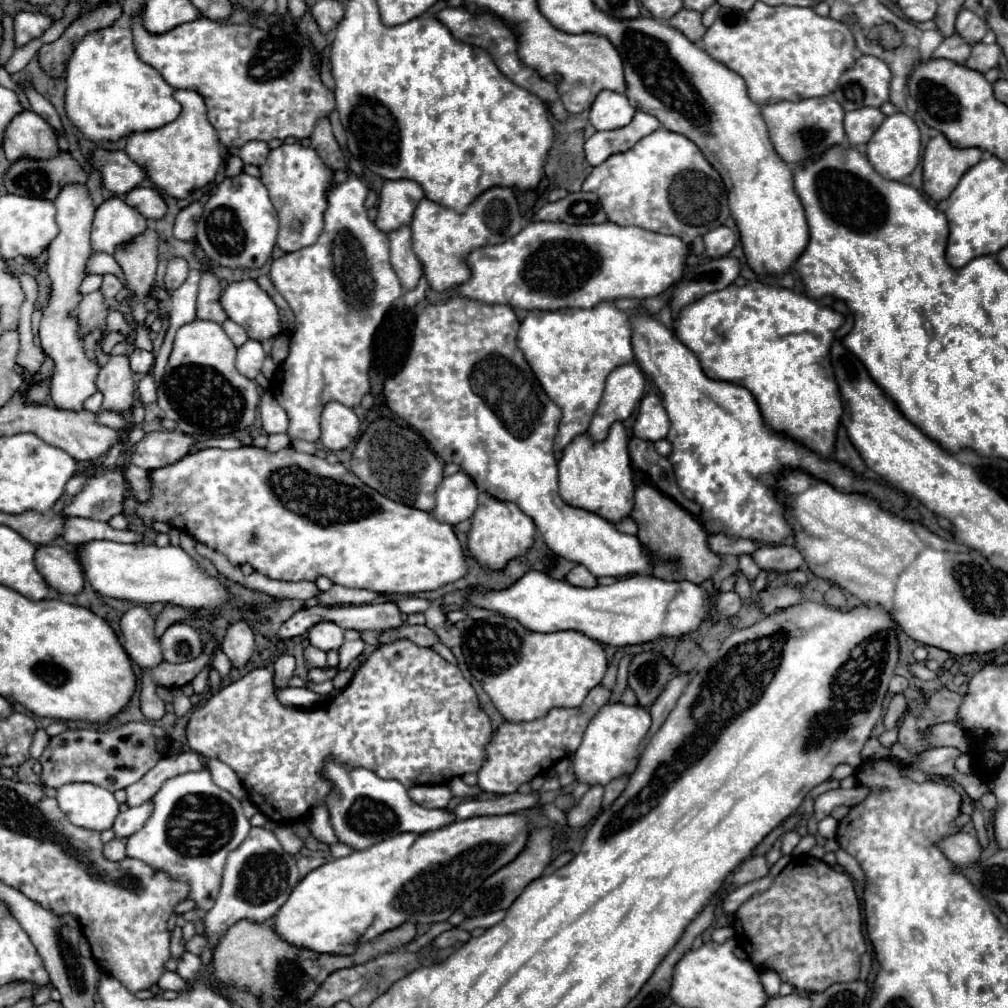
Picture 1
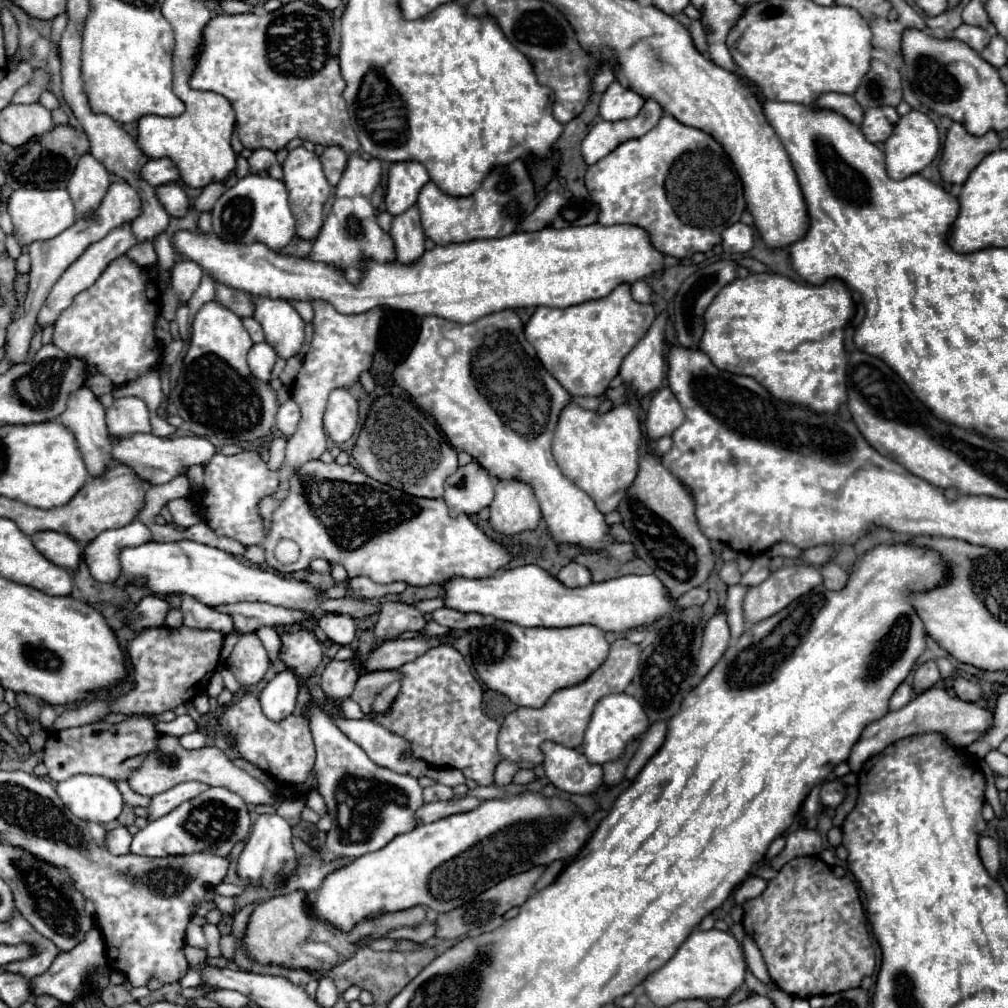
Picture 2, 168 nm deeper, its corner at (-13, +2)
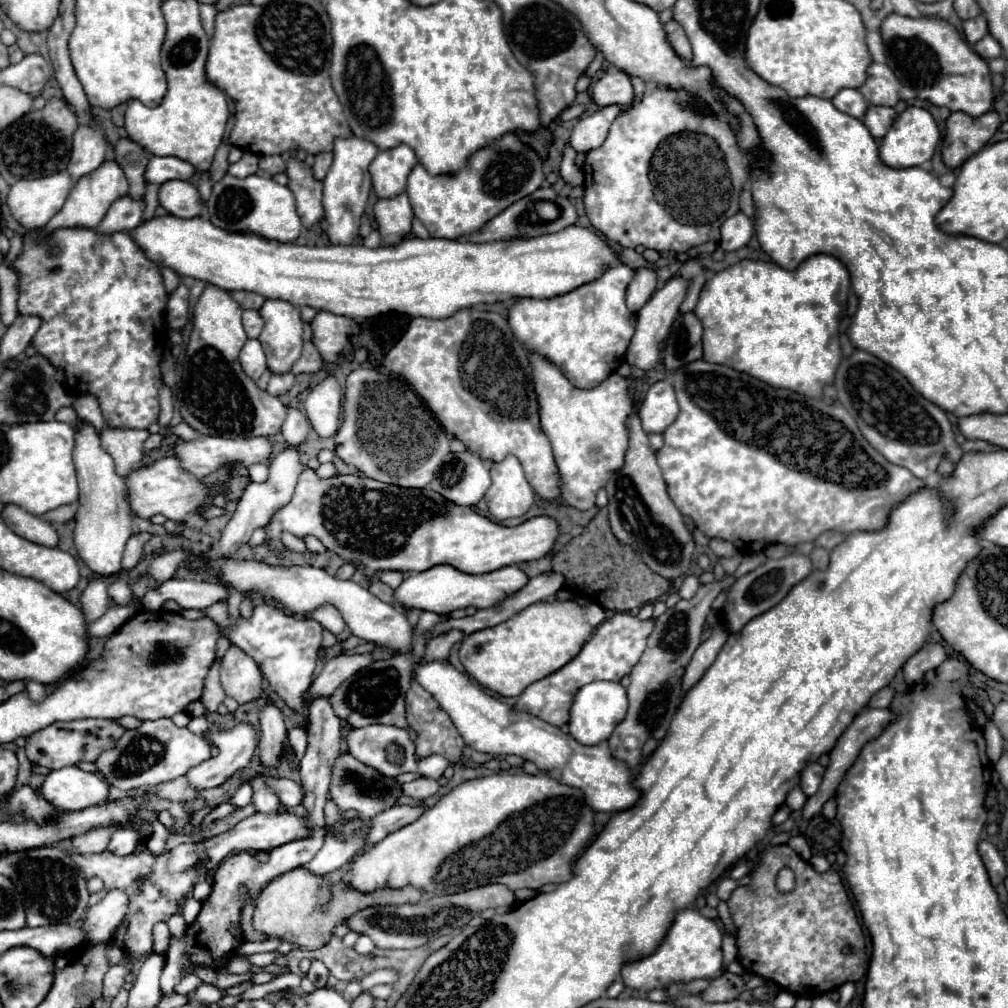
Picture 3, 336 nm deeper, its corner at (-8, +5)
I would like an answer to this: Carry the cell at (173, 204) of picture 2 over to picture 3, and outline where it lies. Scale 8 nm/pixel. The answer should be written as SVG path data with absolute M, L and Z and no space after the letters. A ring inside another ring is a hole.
M186 180L164 182L158 190L158 202L172 216L178 216L178 218L200 216L200 212L204 208L204 204L200 202L198 190Z

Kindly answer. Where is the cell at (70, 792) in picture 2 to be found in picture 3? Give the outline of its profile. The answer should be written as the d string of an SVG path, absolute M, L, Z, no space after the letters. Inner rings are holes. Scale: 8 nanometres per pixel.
M78 766L50 772L40 792L52 806L64 812L100 806L108 802L108 794L110 794L108 782L102 776L84 772Z

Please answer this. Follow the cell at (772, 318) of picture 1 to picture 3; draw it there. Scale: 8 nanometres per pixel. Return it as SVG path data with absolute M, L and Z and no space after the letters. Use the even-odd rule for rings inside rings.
M828 254L810 256L796 270L784 270L774 262L742 260L714 274L700 292L694 314L704 324L704 360L752 374L752 378L760 378L762 382L768 382L768 386L786 388L808 398L822 398L822 390L834 382L834 374L842 358L838 320L846 306L848 290L850 276L846 266Z

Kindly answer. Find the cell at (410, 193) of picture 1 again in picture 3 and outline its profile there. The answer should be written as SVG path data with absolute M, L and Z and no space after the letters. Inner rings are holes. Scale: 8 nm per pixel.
M400 144L392 150L378 152L374 162L370 164L372 184L378 198L394 198L406 190L408 174L412 166L416 166L416 154L410 146Z

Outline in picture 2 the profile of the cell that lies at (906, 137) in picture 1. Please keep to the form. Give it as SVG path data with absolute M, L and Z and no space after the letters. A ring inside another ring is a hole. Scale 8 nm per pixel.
M909 111L899 119L893 129L893 135L885 141L885 165L889 169L889 177L905 179L913 173L921 173L939 153L941 141L935 123L921 111Z

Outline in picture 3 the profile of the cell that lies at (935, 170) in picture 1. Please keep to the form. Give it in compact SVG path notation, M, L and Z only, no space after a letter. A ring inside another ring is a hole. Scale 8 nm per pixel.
M952 112L946 120L946 136L942 142L942 160L948 168L956 170L974 156L998 130L1000 116L988 112L980 118L970 118L964 112Z

